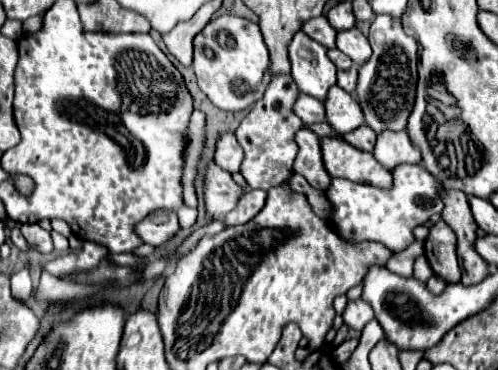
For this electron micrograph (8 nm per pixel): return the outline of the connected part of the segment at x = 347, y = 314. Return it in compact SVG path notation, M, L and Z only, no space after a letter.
M363 298L347 302L347 308L343 312L343 322L347 326L351 326L355 330L363 330L369 320L373 320L373 310L369 308L369 304Z

